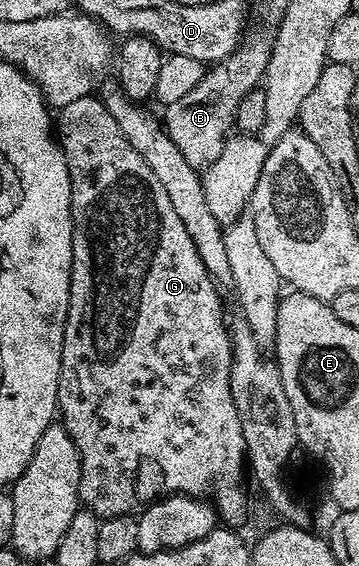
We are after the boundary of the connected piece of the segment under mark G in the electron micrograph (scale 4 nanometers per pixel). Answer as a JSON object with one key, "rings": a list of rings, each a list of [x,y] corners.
{"rings":[[[91,95],[68,103],[68,107],[57,110],[56,136],[68,163],[68,179],[72,183],[72,211],[74,212],[74,234],[72,235],[72,267],[70,268],[70,306],[64,327],[62,344],[62,366],[58,380],[58,413],[60,424],[76,443],[76,451],[82,457],[82,474],[78,484],[78,500],[99,519],[124,517],[139,508],[138,493],[150,495],[173,495],[184,493],[201,498],[209,495],[212,504],[226,527],[238,527],[246,517],[246,489],[242,486],[242,472],[248,469],[244,431],[240,425],[240,415],[232,397],[230,368],[232,367],[232,343],[226,313],[222,310],[222,297],[219,286],[210,277],[200,259],[200,251],[192,243],[192,237],[180,223],[180,215],[172,208],[168,191],[160,184],[160,179],[152,175],[152,167],[132,151],[132,143],[124,139],[112,111],[108,111],[101,96]]]}

